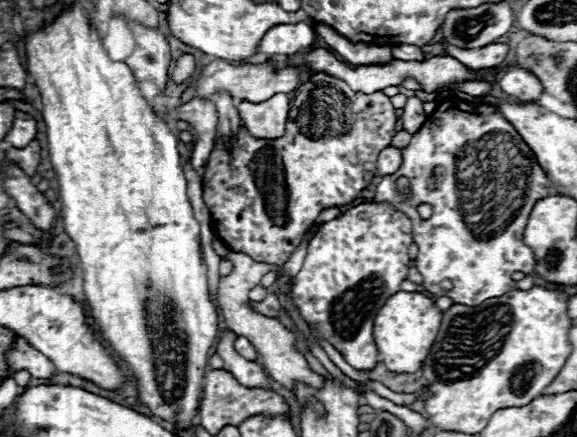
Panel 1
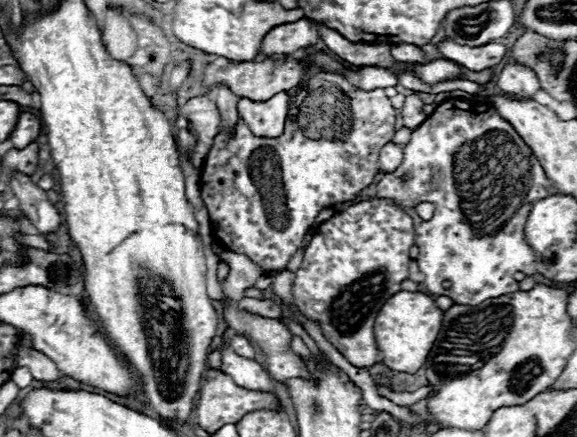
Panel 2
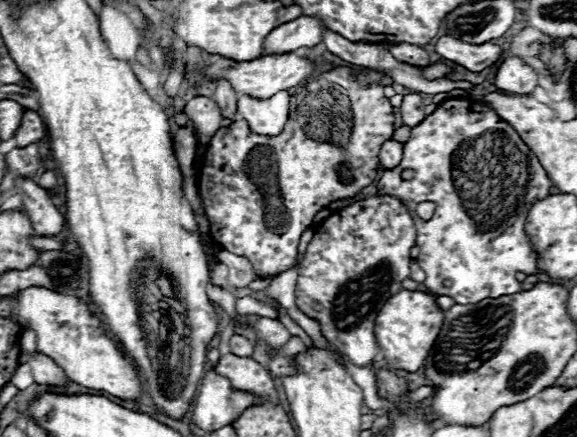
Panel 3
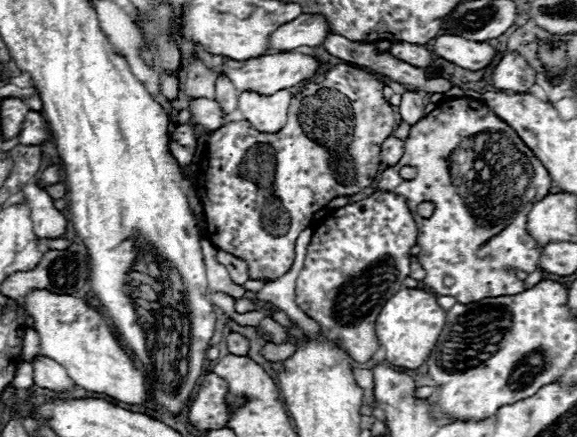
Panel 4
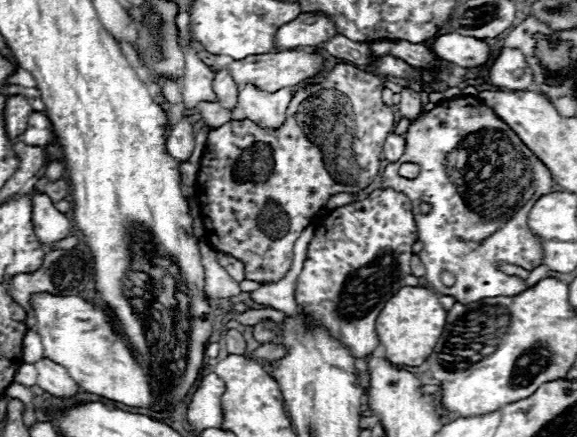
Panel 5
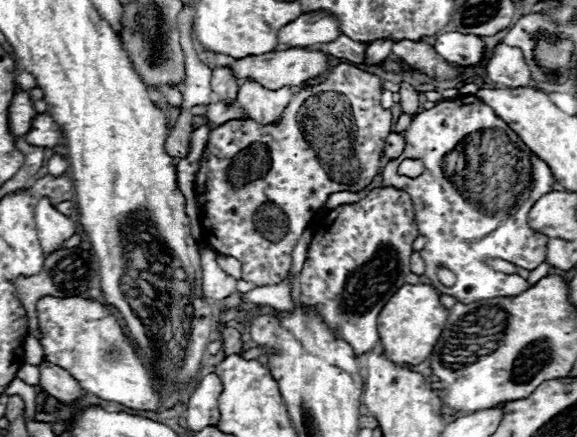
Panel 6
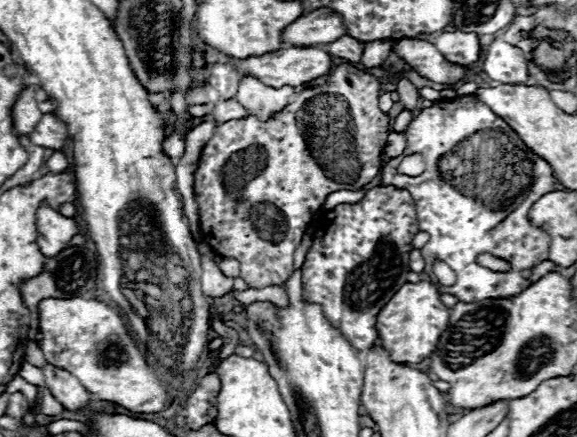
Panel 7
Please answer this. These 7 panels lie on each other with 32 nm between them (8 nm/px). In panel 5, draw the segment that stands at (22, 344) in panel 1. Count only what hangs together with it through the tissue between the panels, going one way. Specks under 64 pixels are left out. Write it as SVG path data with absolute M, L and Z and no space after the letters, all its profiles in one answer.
M42 358L34 366L38 370L38 382L36 384L40 388L44 388L46 392L50 392L52 396L72 398L78 392L78 384L68 376L68 372L62 366L50 362L48 358Z

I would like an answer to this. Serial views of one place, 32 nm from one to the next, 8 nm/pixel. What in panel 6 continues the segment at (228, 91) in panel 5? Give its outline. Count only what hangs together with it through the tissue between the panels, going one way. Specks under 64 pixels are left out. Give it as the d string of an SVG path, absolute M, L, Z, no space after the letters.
M216 66L212 68L212 90L218 92L218 96L224 102L234 102L236 100L236 92L238 92L238 80L234 76L234 72L228 66Z

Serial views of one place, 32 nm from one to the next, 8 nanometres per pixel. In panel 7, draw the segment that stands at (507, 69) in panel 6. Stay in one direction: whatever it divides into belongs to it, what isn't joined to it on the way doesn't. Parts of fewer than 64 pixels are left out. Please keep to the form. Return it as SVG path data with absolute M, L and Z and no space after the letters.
M502 38L492 40L484 54L482 70L496 82L502 84L524 84L528 76L528 66L522 50L504 42Z

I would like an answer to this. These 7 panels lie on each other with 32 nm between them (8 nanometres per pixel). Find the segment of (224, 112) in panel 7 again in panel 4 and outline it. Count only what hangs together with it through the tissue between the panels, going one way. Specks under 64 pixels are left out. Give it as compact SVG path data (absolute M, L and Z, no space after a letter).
M200 98L200 100L196 100L194 104L190 104L188 110L192 112L194 122L196 122L206 134L210 134L210 132L216 130L218 126L226 124L226 114L224 114L224 110L220 108L220 104L214 102L214 100Z

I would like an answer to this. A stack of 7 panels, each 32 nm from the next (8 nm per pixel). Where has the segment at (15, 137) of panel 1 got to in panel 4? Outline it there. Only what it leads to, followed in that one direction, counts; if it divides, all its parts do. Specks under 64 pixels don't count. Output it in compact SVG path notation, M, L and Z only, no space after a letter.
M28 112L26 116L26 122L24 122L24 128L22 132L18 134L18 142L20 144L44 144L46 140L50 140L50 126L46 122L46 118L40 114L40 112Z

